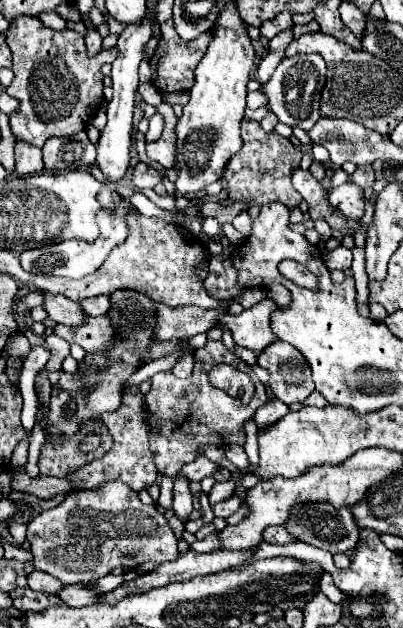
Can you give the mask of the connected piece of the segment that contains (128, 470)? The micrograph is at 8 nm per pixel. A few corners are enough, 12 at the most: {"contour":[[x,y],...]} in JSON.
{"contour":[[126,387],[102,417],[112,449],[76,469],[76,489],[122,481],[134,491],[156,481],[144,423],[144,393]]}

